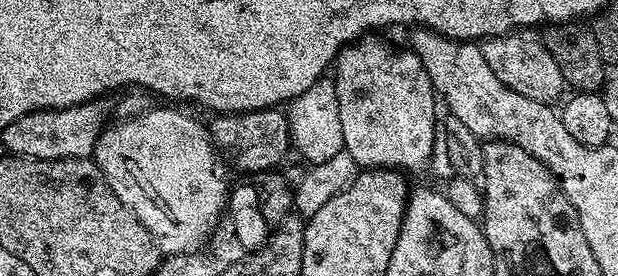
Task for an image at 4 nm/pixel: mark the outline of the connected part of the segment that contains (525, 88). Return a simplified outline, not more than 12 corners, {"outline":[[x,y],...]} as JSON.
{"outline":[[536,29],[484,39],[491,72],[519,96],[550,104],[565,78]]}

